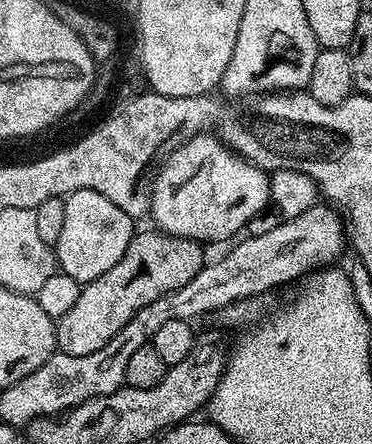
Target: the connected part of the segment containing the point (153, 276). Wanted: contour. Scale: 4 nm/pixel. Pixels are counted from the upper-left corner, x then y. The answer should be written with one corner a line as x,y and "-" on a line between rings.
159,229
151,230
141,235
140,232
133,234
122,261
102,277
83,284
78,301
66,312
66,317
55,320
59,354
82,357
86,353
94,353
94,349
102,349
102,345
106,345
114,333
121,331
134,313
152,301
158,301
158,297
182,289
194,273
205,267
205,248
196,240
165,235

